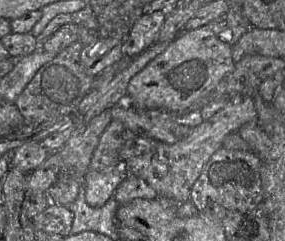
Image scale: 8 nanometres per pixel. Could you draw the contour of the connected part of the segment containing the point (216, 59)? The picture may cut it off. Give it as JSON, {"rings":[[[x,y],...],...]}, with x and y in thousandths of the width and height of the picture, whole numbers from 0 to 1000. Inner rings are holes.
{"rings":[[[726,104],[642,129],[575,216],[456,328],[442,411],[456,436],[491,452],[642,461],[747,373],[821,282],[814,191],[775,170]]]}

